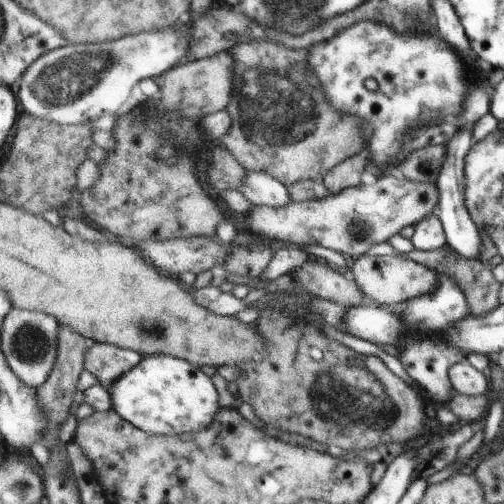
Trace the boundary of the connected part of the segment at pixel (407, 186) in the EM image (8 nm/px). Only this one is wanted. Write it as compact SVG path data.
M381 175L373 184L347 188L321 200L293 201L283 208L253 205L244 215L248 231L268 242L281 240L299 246L321 246L355 260L366 255L373 244L385 243L403 226L412 226L432 215L439 203L435 186L420 185L409 179Z

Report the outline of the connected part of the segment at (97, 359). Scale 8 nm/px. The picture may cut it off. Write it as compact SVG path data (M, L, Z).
M91 343L86 356L86 370L93 374L104 388L111 388L123 374L141 363L145 356L131 349L107 343Z

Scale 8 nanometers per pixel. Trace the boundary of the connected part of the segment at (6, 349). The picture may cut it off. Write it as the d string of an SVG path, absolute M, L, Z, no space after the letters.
M14 309L5 320L2 331L2 350L7 363L27 386L39 389L51 375L59 349L59 322L49 314L26 309Z

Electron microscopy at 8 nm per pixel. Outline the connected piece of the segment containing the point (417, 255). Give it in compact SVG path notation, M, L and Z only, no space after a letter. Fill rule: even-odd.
M443 244L441 248L435 248L435 250L421 251L413 249L407 252L407 254L399 253L398 255L413 260L413 262L417 262L417 264L421 264L437 274L447 274L447 276L451 276L459 288L463 290L472 316L487 314L487 312L491 312L493 308L497 308L497 306L500 305L500 303L497 302L497 292L499 292L500 283L493 278L491 267L488 266L488 264L470 260L469 258L463 258L463 256L460 256L457 252L451 250L447 244Z

